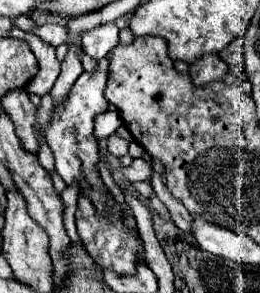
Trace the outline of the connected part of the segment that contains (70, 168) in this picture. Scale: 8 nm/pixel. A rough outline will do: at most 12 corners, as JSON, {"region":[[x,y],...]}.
{"region":[[107,57],[83,71],[55,107],[47,143],[67,185],[77,183],[97,213],[115,221],[101,181],[93,117]]}

